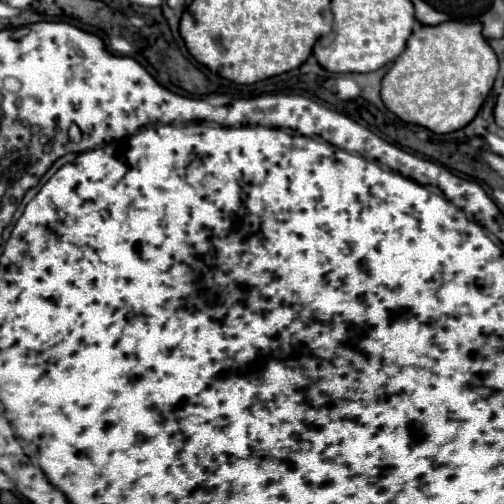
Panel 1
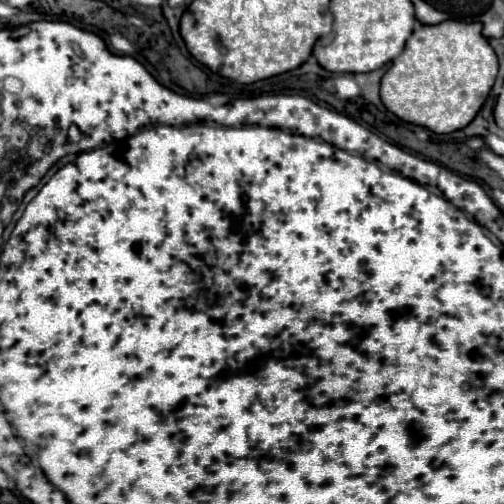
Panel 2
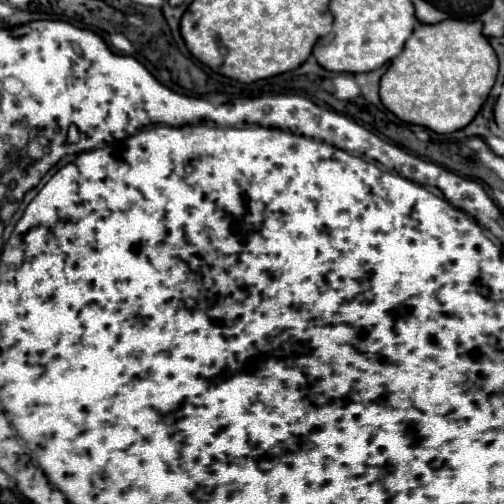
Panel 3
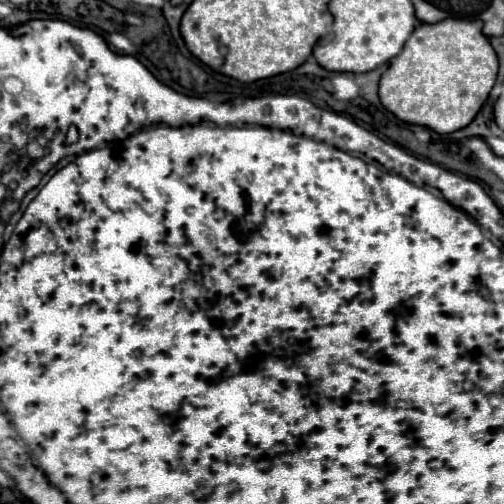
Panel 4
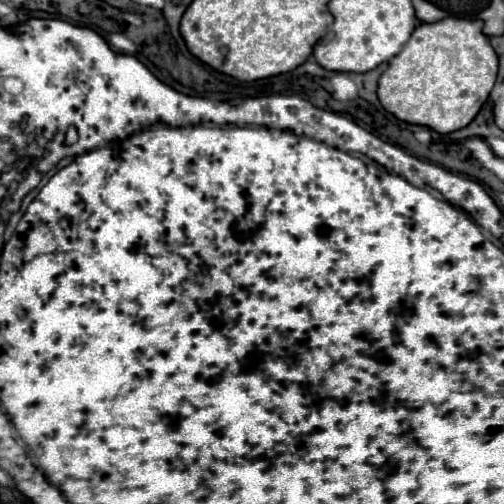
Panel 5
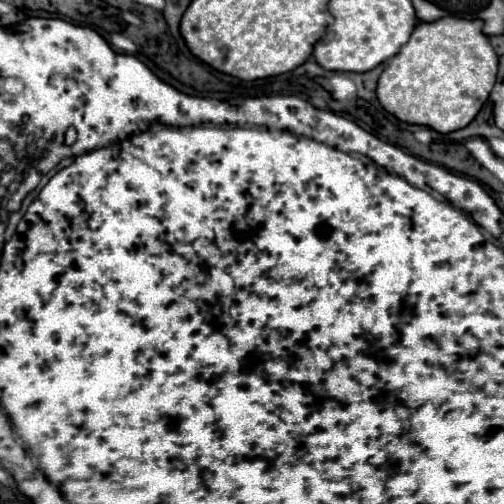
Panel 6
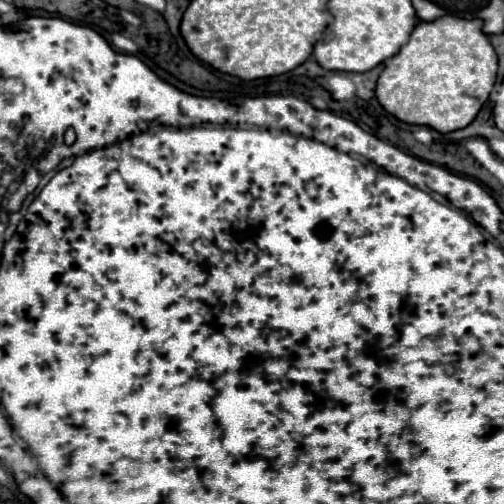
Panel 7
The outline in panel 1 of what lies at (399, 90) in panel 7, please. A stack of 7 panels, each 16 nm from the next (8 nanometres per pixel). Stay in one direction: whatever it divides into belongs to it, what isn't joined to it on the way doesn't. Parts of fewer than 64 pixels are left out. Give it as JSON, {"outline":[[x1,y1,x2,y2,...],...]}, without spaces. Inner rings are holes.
{"outline":[[448,20,438,26,420,26,406,42,406,50,394,60,392,68,382,78,382,102,400,120,424,126,436,134,456,132,468,126,484,104,492,90,498,74,498,58,490,48,488,40,482,36,482,24,466,24,458,20]]}

